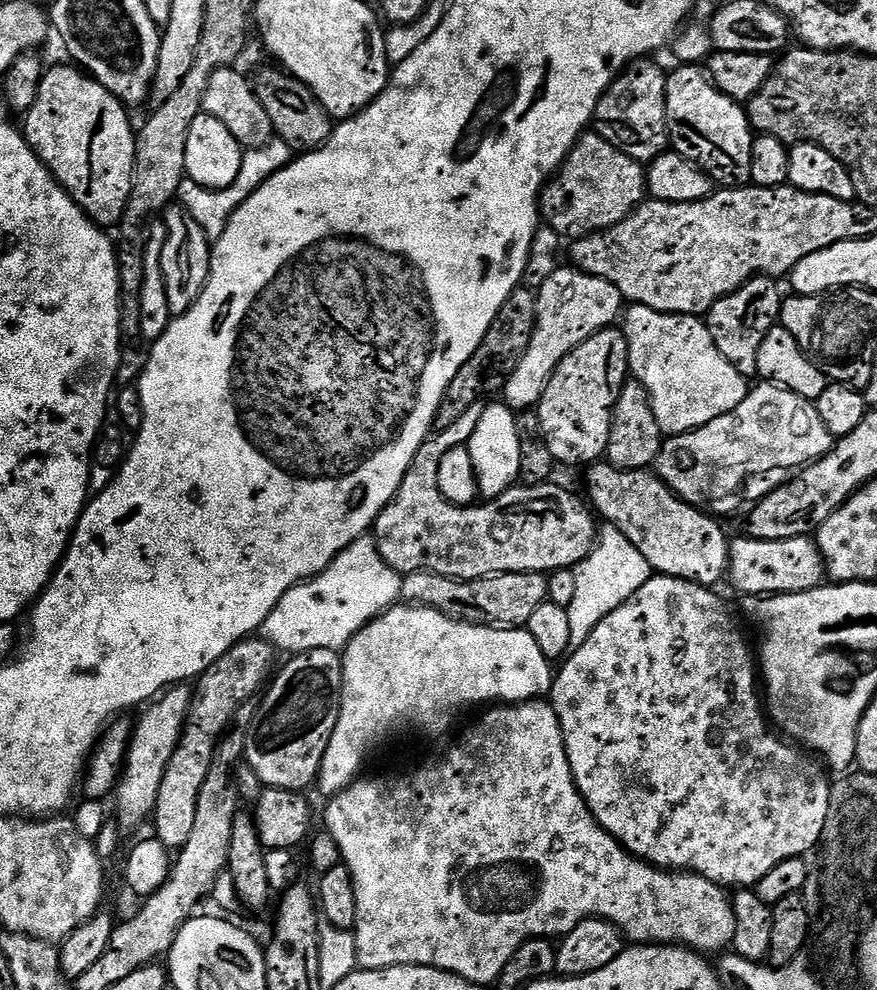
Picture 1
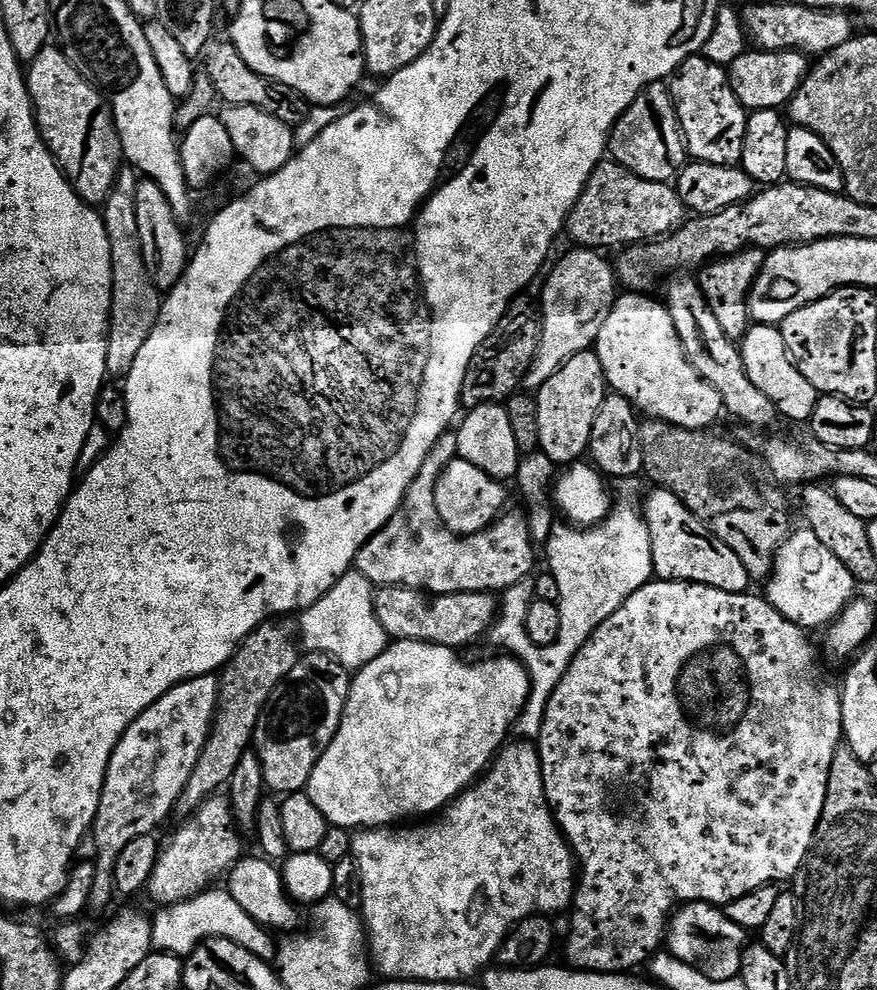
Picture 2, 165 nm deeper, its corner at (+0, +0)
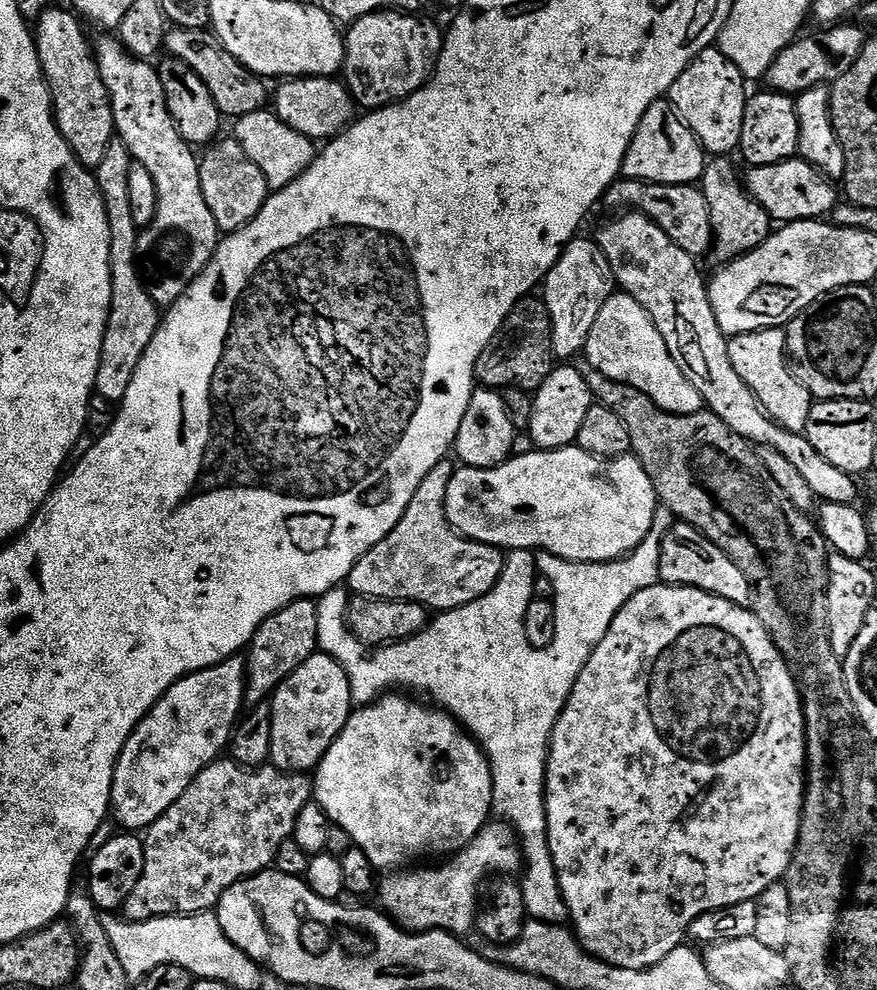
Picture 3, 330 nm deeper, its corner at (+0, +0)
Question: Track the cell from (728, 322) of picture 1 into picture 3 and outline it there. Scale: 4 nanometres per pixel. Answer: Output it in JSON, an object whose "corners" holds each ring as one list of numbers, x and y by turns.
{"corners":[[718,156,707,161,702,179,698,187,703,192,712,223,714,243,710,253,711,259,717,260,717,265,731,264,740,256,752,252,762,242,766,242,774,231,772,217,762,210,758,201,748,195,747,187,736,177,736,168,728,156]]}

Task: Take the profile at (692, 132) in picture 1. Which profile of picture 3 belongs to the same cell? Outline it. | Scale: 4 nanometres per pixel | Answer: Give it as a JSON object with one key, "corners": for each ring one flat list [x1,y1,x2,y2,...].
{"corners":[[713,46,702,50,690,62,690,66,686,66,666,99,688,123,705,153,713,157,728,156,739,149,742,138,742,118,746,114,750,95,749,89,744,87,746,81,738,66,734,66,734,62,730,62,730,58,726,58,726,54,722,54,719,47]]}

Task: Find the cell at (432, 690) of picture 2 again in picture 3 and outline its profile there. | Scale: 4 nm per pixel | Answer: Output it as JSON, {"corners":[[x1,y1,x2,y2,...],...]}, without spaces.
{"corners":[[385,694,375,704,357,707,349,716,346,726,338,734,336,741,330,746,328,753,321,758,319,768,314,772,315,803,320,804,322,810,326,810,326,814,332,819,333,824,342,826,342,830,346,830,346,834,350,834,353,845,361,848,366,854,366,858,370,858,370,862,378,870,404,870,423,861,420,860,423,856,444,858,449,854,461,852,481,832,484,825,489,823,494,812,492,807,492,767,481,752,476,739,469,736,457,720,439,707,427,706,428,708,423,708,419,704,419,702,421,703,419,699,416,699,417,701,407,700,404,696,407,695]]}

